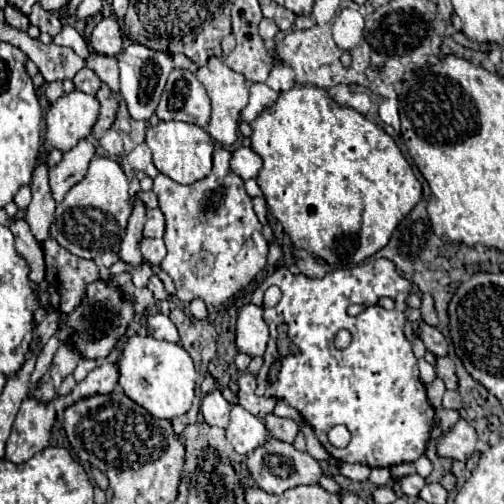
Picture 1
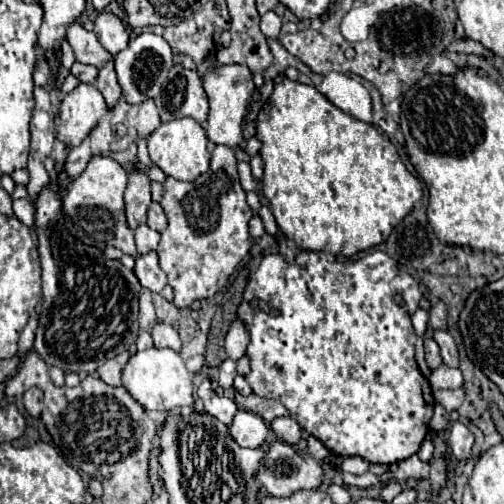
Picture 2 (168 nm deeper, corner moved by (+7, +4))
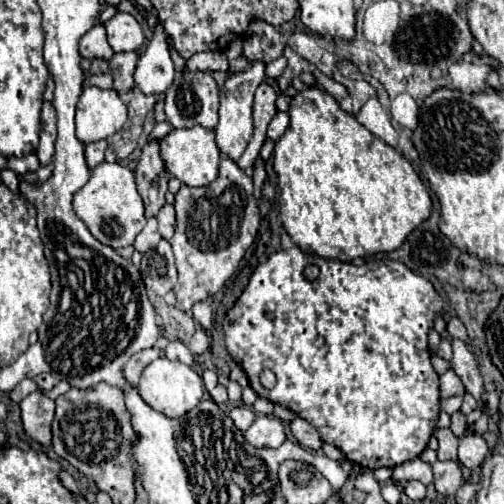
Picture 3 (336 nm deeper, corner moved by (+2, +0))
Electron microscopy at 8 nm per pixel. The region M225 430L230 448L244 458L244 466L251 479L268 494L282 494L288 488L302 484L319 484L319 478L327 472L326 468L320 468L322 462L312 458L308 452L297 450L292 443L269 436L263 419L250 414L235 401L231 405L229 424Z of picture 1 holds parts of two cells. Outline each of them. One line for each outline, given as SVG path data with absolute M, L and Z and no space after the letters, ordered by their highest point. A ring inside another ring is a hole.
M235 401L231 405L229 424L225 430L230 448L243 458L264 444L269 437L263 419L250 414Z
M272 436L267 437L264 444L244 457L244 466L260 489L274 495L302 484L319 484L319 478L327 472L326 468L320 468L323 466L322 462L312 458L308 452L297 450L292 443L283 442Z

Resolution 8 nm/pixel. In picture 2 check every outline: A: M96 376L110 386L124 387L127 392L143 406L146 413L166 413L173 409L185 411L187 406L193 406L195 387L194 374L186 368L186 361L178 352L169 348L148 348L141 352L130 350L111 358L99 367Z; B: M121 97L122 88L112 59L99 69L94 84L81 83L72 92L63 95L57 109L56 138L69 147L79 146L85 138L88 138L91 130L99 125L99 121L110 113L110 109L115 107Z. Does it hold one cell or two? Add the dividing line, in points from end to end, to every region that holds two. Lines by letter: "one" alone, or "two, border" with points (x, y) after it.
A: two, border (133, 350), (121, 370), (122, 386)
B: two, border (93, 85), (104, 97), (106, 105), (110, 108)

